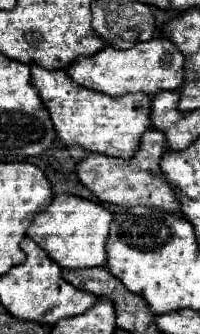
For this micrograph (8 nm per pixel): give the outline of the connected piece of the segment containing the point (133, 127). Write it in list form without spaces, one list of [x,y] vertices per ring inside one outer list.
[[[31,64],[31,84],[37,88],[39,98],[51,116],[57,138],[65,146],[81,146],[87,152],[107,154],[115,158],[131,158],[133,152],[139,148],[141,134],[151,128],[151,96],[145,96],[141,92],[107,96],[75,84],[65,74],[65,70],[45,70],[37,64]]]

